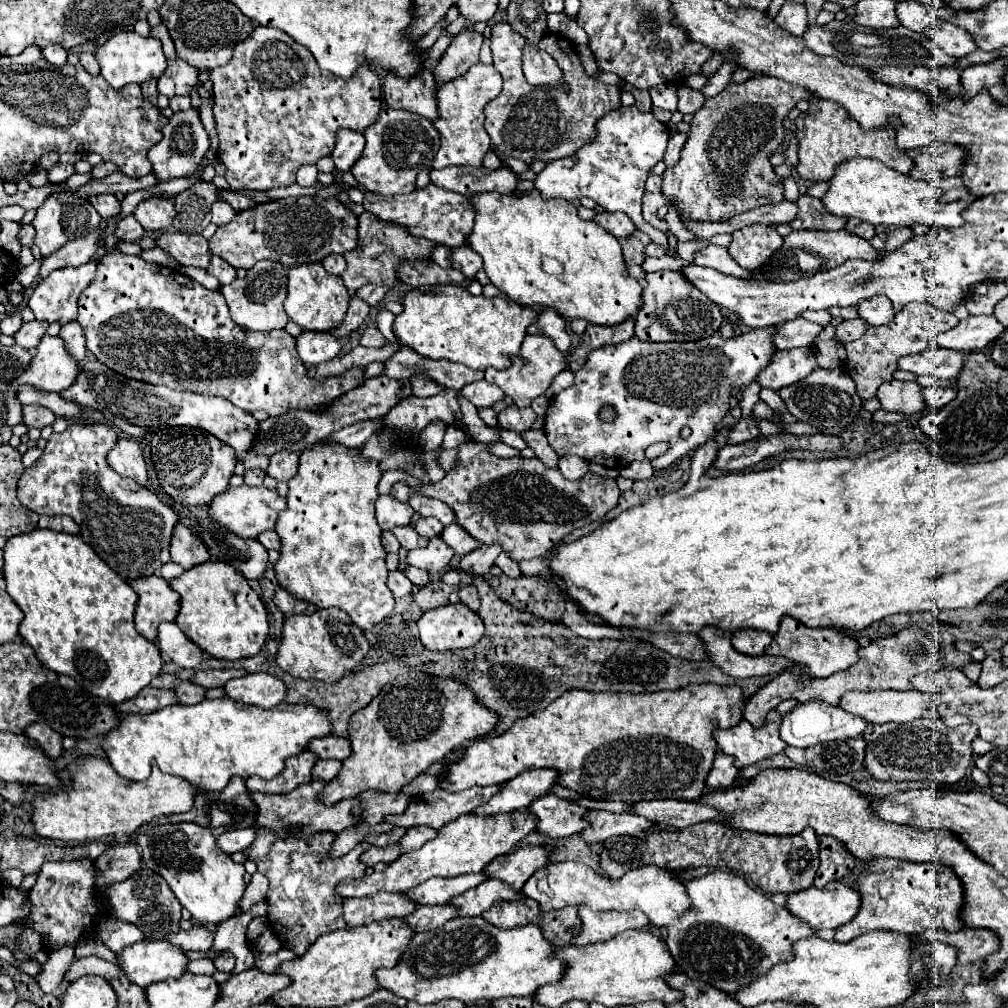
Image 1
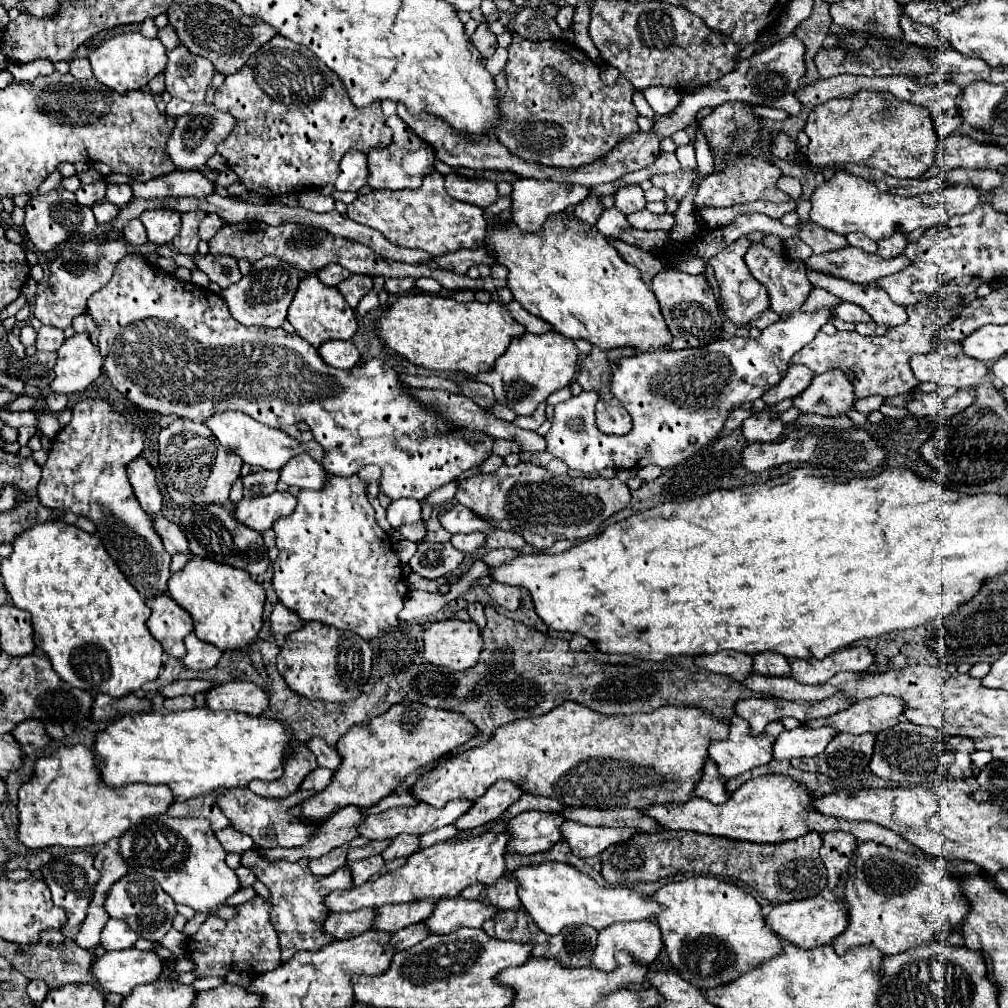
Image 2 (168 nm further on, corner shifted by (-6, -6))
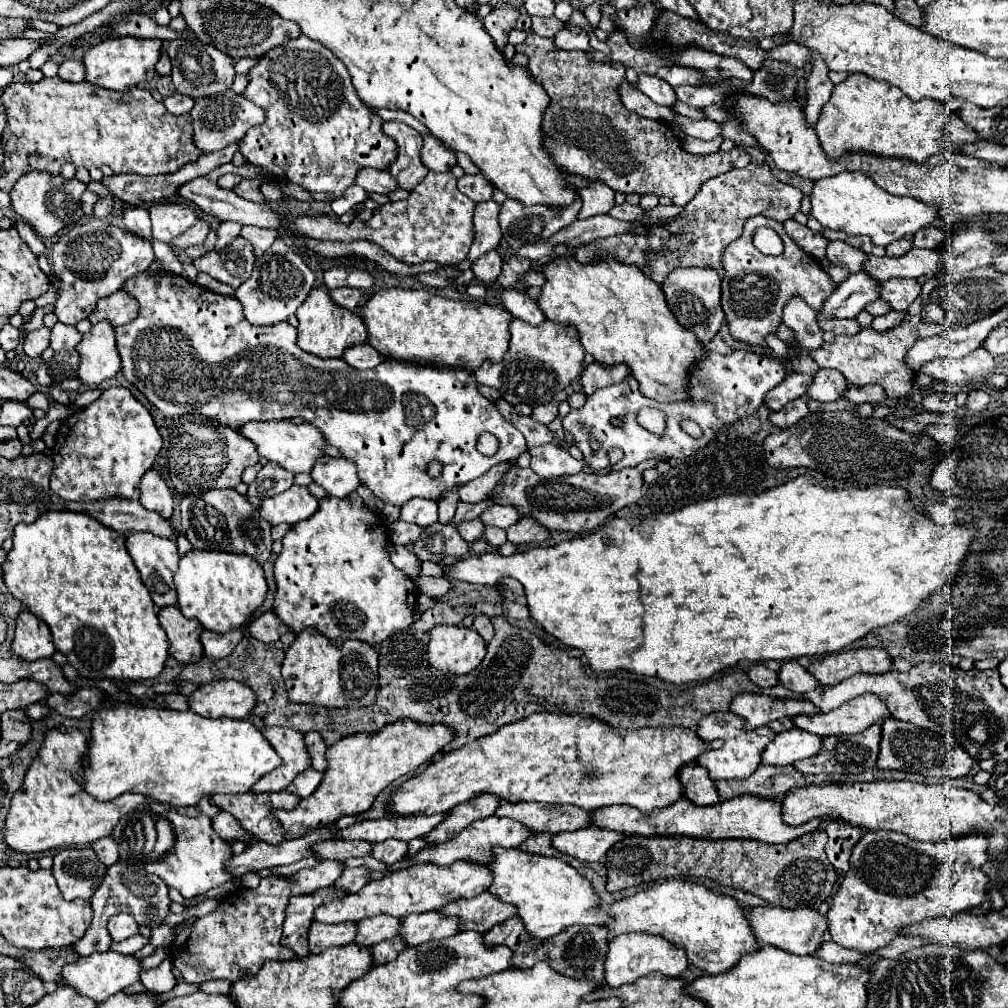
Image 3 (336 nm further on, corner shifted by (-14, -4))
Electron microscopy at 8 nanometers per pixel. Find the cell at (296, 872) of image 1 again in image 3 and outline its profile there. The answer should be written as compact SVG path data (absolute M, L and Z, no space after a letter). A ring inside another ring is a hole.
M336 887L318 889L308 895L294 895L286 907L284 931L282 931L282 945L288 945L298 957L310 955L306 933L310 931L310 923L314 921L314 909L330 899L340 899L346 893Z

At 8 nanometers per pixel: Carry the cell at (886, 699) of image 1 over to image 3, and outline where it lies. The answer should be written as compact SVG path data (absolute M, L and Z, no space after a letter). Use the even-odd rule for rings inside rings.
M872 693L856 697L854 701L846 701L838 709L820 715L798 715L794 717L794 725L810 731L820 737L828 735L856 735L868 729L872 723L880 723L888 719L890 711L882 705L882 697L874 697Z

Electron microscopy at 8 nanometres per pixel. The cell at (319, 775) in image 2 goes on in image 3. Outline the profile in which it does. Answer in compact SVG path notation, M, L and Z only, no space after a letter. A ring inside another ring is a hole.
M310 767L310 769L302 771L302 773L288 785L286 791L296 793L298 797L308 797L310 793L314 793L314 789L318 789L320 781L322 781L322 773Z

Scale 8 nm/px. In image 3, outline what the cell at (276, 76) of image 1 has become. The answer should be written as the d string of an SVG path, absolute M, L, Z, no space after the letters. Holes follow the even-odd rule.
M300 35L286 45L274 47L264 57L260 57L258 65L248 73L248 85L242 97L262 107L266 121L254 129L248 129L246 137L240 141L238 151L246 157L248 163L268 171L276 183L294 183L310 193L330 191L340 197L350 185L354 185L354 177L360 167L386 169L396 159L396 141L382 133L384 121L380 115L376 115L374 109L362 105L342 61L306 35Z

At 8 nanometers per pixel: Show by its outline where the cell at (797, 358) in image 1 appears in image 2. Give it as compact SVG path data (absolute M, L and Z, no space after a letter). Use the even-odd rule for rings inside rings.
M790 365L788 367L788 373L786 377L772 389L768 389L762 399L766 405L776 405L780 403L782 399L790 399L790 397L796 397L800 395L812 381L814 373L808 369L808 367L802 367L802 365Z

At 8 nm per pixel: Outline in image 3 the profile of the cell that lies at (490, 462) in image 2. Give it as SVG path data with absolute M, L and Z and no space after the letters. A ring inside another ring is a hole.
M454 485L452 489L448 489L448 491L444 491L442 495L440 495L440 499L438 499L438 513L440 513L440 523L450 523L450 519L454 517L454 513L456 513L456 505L458 505L458 489L460 489L462 485Z

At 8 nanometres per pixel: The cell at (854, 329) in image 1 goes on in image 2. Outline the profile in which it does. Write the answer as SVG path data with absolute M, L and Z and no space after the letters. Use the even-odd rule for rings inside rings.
M858 323L856 325L856 331L862 333L862 335L882 335L888 327L886 325L878 325L878 323Z

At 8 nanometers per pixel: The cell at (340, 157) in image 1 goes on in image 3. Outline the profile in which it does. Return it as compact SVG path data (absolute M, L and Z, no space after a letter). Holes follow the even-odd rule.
M360 169L356 177L356 185L380 195L386 195L388 191L396 189L396 181L392 179L388 169Z

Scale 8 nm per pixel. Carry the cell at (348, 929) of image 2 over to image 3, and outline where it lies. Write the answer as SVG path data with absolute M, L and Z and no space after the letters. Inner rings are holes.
M314 921L308 935L310 953L322 953L328 947L340 947L340 945L352 943L354 929L356 925L350 925L350 921L346 921L346 925L322 925Z

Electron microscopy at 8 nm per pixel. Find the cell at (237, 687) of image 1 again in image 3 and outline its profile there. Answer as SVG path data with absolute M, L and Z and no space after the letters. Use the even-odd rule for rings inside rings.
M212 681L188 697L190 709L202 717L244 719L254 709L254 691L240 681Z

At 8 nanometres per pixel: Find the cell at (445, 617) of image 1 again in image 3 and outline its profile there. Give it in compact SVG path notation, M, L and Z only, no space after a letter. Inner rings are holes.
M438 625L430 631L428 663L444 673L466 675L482 663L486 643L474 627Z

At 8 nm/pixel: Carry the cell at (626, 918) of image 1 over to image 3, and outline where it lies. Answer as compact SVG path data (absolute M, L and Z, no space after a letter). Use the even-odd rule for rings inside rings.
M624 933L610 941L606 963L604 963L604 977L610 987L620 987L626 983L634 983L636 979L660 971L666 977L680 977L688 969L686 953L678 947L674 947L664 937L654 937L650 933Z

